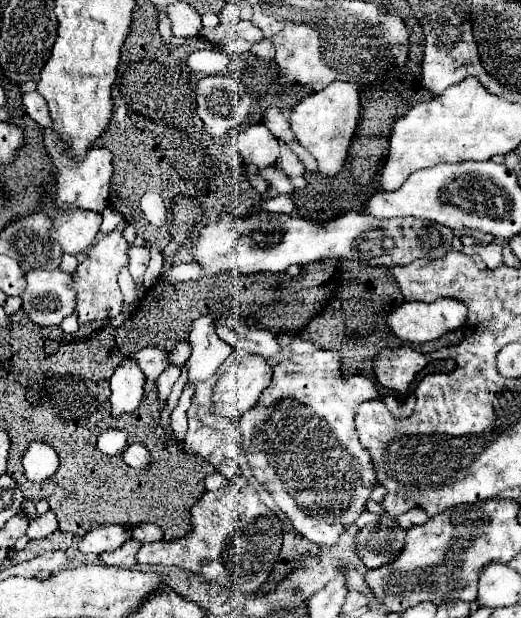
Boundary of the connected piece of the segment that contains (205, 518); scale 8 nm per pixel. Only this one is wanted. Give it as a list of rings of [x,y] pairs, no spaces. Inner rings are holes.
[[[226,485],[218,491],[208,491],[192,507],[192,533],[176,541],[158,541],[152,545],[150,543],[142,545],[136,559],[140,563],[180,567],[188,573],[200,575],[210,585],[220,585],[222,589],[234,593],[252,593],[260,589],[260,585],[270,577],[270,571],[278,563],[280,553],[284,551],[284,535],[292,535],[292,531],[296,531],[290,523],[282,523],[280,519],[264,521],[266,515],[270,515],[270,509],[260,501],[260,495],[252,485],[246,485],[242,489],[234,489],[232,485]]]

